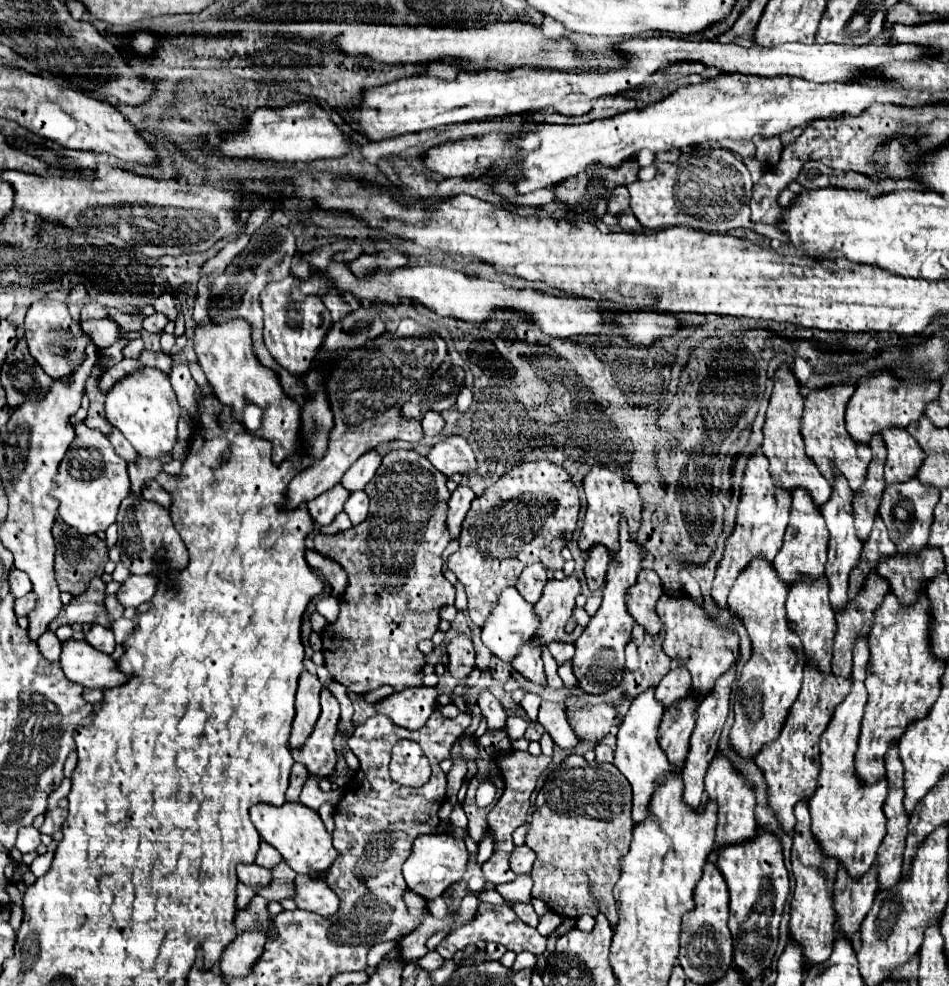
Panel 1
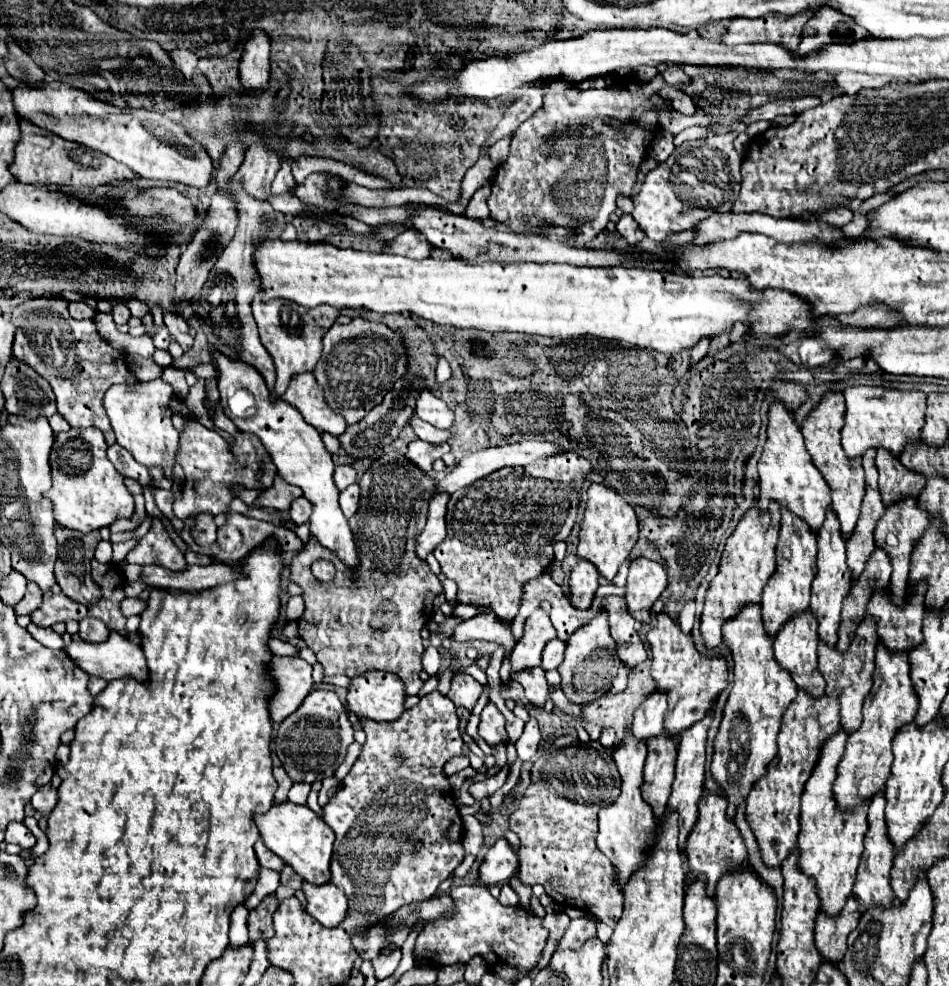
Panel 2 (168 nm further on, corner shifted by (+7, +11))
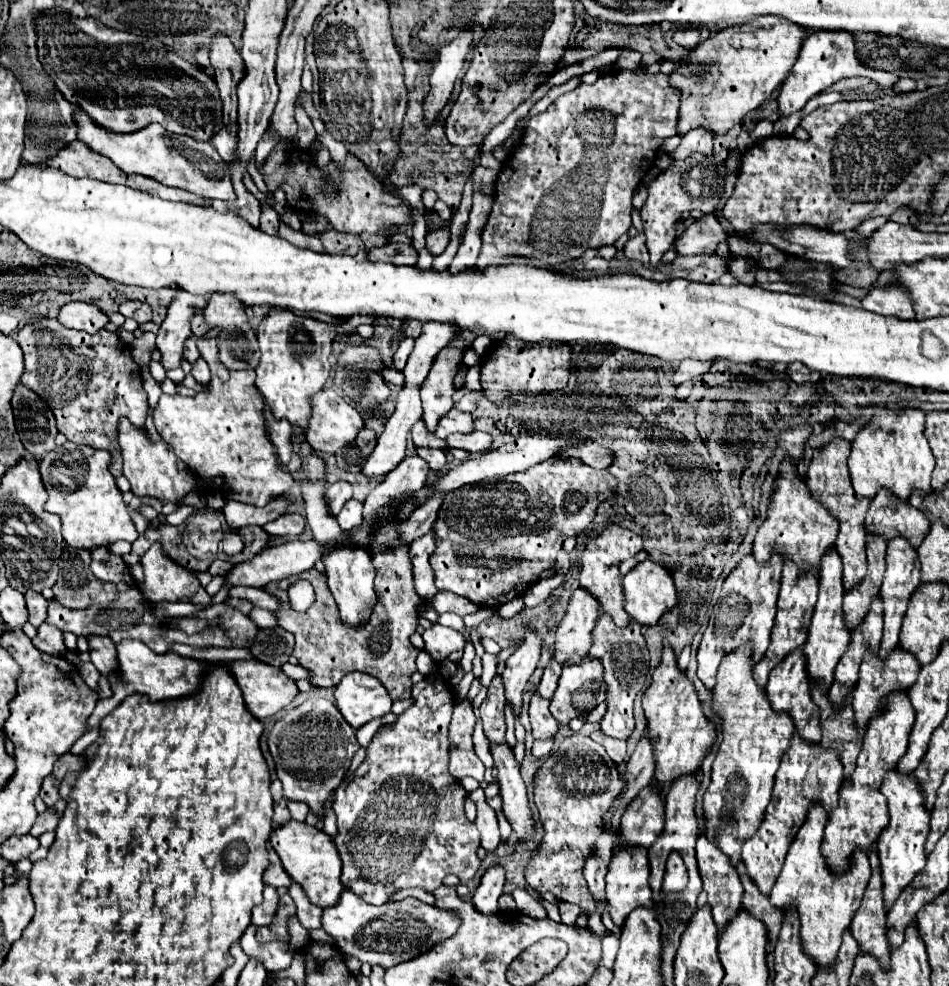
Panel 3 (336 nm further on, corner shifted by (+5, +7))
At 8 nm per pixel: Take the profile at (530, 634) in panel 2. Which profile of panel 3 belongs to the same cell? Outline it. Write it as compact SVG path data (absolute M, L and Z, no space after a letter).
M528 632L526 642L506 660L506 668L502 672L502 682L506 690L506 702L512 706L514 718L520 716L522 710L522 692L536 670L536 664L540 660L540 648L542 640L536 632Z

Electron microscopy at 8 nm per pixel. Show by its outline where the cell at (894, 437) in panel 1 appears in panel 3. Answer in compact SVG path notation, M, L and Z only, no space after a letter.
M880 490L870 502L864 524L870 534L882 534L886 540L902 536L908 538L914 548L922 544L922 538L926 538L930 530L930 522L920 510L908 502L900 502L888 490Z

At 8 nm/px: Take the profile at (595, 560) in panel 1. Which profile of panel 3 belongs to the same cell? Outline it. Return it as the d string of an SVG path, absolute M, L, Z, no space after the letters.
M578 588L572 594L566 616L556 630L554 660L558 664L578 664L590 650L590 634L600 616L598 600Z

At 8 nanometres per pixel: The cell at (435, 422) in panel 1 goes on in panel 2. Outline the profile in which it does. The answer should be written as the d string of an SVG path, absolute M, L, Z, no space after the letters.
M426 388L416 400L416 414L436 428L450 428L454 422L454 412L446 406L446 402L432 396L432 392Z

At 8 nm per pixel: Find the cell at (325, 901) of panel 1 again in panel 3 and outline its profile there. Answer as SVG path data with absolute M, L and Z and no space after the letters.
M346 890L342 892L338 906L332 906L322 914L322 928L336 940L344 954L356 956L360 962L368 962L370 966L380 964L384 970L424 954L430 946L450 938L458 926L460 924L454 914L438 910L416 898L372 906Z

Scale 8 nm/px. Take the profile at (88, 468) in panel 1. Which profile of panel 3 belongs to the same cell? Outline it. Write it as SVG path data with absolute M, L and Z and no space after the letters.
M66 442L62 448L48 452L40 460L42 484L48 492L48 502L44 508L62 518L64 540L76 550L110 546L118 540L134 542L138 538L128 508L122 500L122 492L116 488L116 482L108 472L108 464L110 454L106 450L96 452L96 448L76 446L74 442Z

